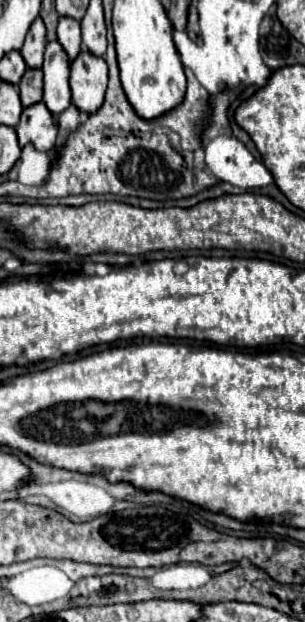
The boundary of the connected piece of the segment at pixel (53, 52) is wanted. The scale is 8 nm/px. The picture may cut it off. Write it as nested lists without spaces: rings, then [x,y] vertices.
[[[57,41],[47,43],[45,63],[41,71],[45,73],[43,103],[53,115],[59,115],[71,105],[71,91],[69,91],[69,59]]]

